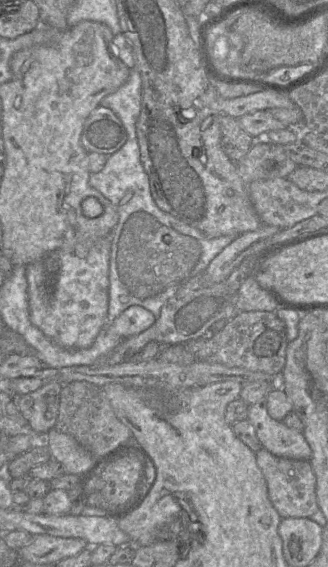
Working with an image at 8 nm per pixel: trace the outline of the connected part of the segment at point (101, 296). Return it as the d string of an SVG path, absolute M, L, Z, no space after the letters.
M111 235L97 240L84 257L56 249L26 266L31 323L68 349L89 348L105 323L109 301Z

